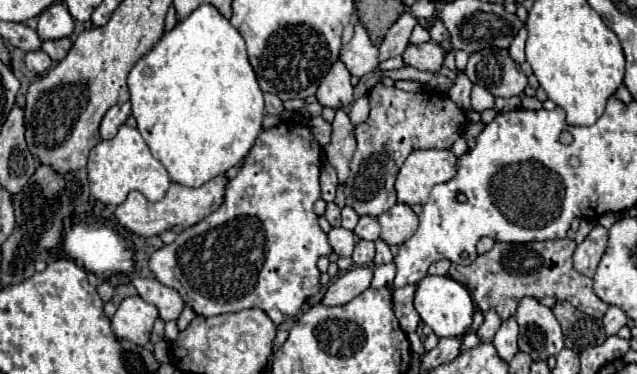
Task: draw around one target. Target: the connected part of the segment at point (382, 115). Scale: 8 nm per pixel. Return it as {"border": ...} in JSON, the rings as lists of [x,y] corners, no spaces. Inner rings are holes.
{"border":[[[375,85],[369,91],[369,101],[369,119],[355,127],[357,151],[351,161],[351,175],[343,185],[343,193],[347,205],[353,207],[357,215],[379,217],[397,203],[395,179],[407,155],[415,149],[451,149],[453,141],[465,131],[465,113],[447,95],[435,91],[407,93],[397,87]],[[439,117],[443,117],[443,121],[439,121]]]}

